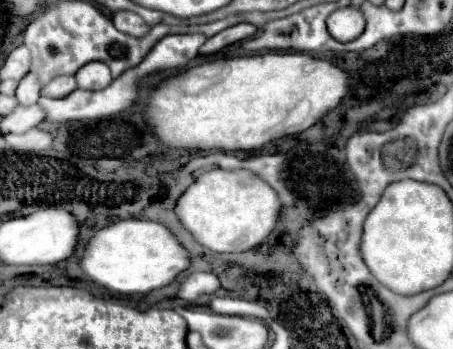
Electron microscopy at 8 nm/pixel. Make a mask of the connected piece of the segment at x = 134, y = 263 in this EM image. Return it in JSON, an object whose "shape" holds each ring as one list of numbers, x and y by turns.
{"shape":[[130,218,96,232,80,266,96,284,114,294,148,294,172,284,190,266,190,254,164,224]]}

